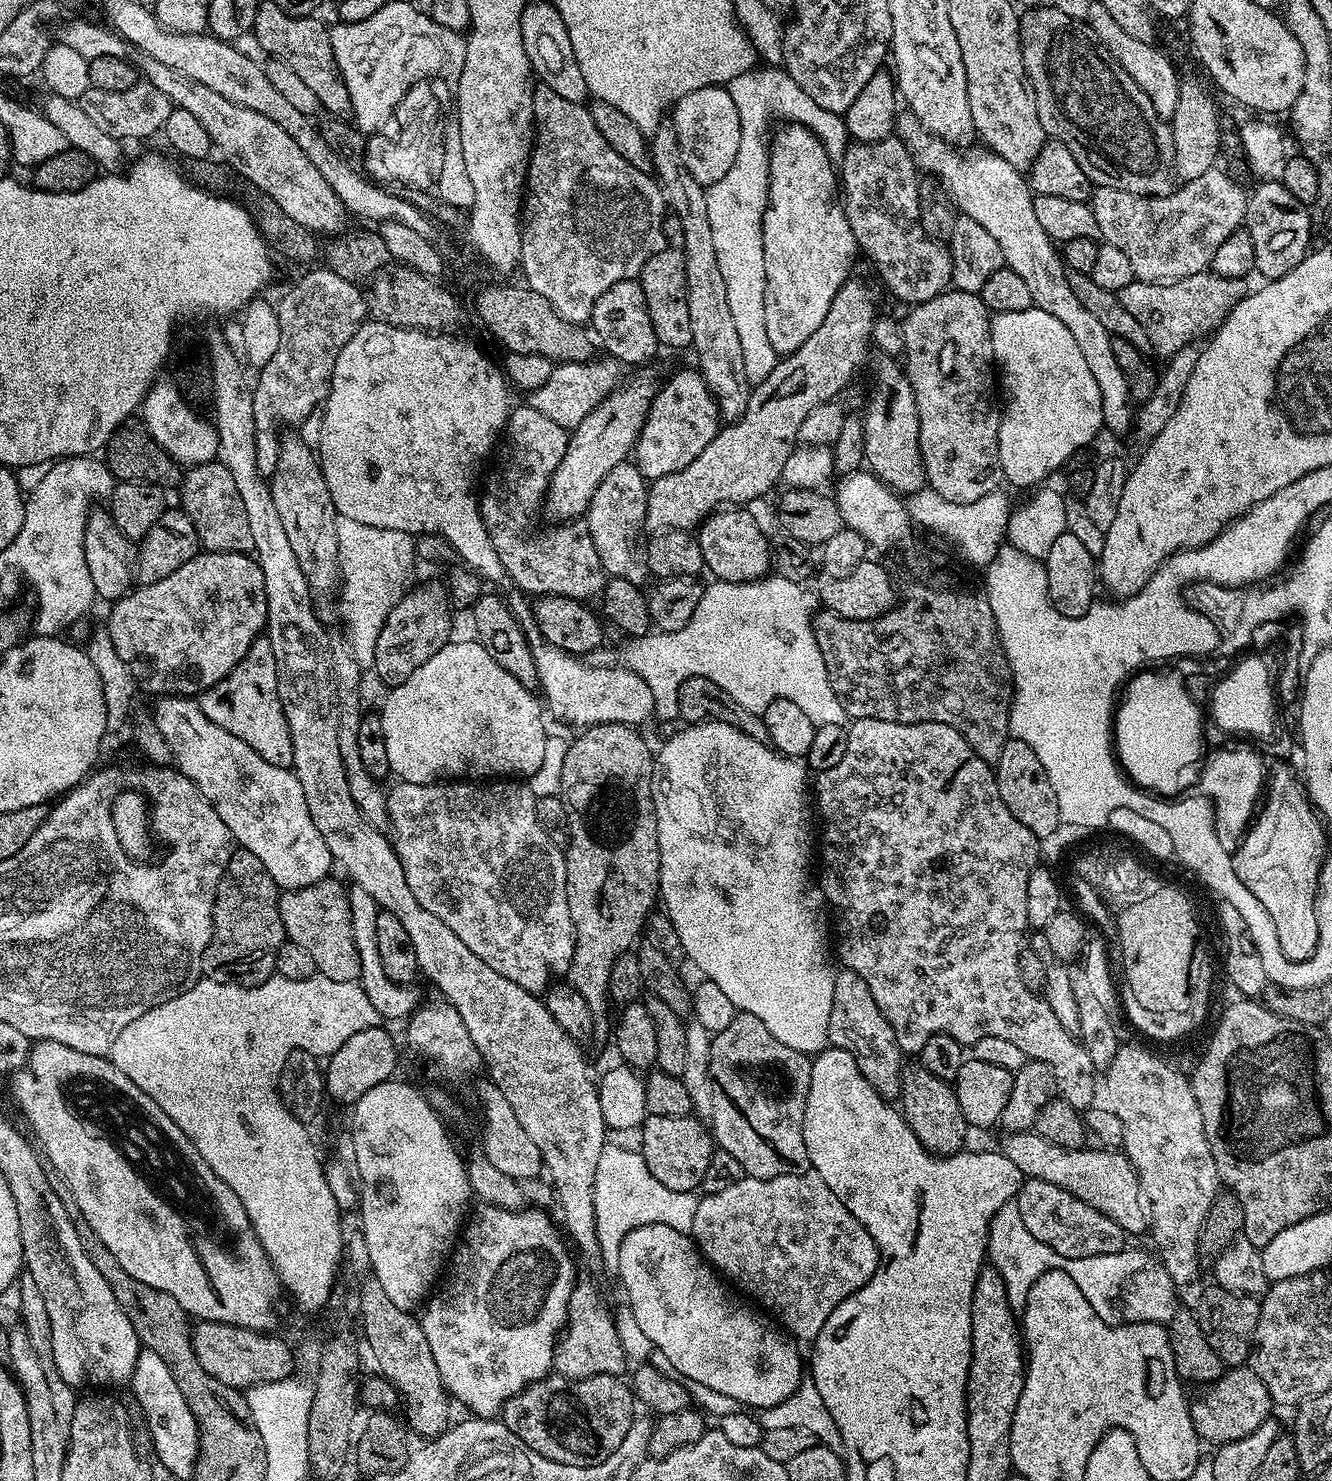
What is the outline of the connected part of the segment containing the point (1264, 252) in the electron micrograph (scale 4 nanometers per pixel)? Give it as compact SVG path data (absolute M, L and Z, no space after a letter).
M1268 178L1260 183L1262 184L1256 189L1248 192L1248 205L1242 227L1250 234L1250 242L1254 242L1256 272L1264 275L1265 281L1270 281L1282 278L1282 274L1290 274L1290 270L1294 270L1294 266L1298 266L1298 262L1302 262L1308 255L1308 243L1312 240L1312 218L1308 214L1309 205L1298 202L1298 198L1294 198L1294 194L1290 194L1290 190L1286 190L1286 186L1279 179Z

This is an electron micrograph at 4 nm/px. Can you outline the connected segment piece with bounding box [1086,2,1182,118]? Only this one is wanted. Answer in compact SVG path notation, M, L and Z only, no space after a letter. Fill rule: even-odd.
M1098 2L1090 4L1086 22L1094 30L1094 34L1098 34L1106 50L1110 50L1110 54L1120 63L1122 70L1126 70L1126 74L1130 74L1130 78L1134 78L1134 82L1138 82L1138 86L1146 90L1150 102L1154 102L1154 110L1158 110L1160 116L1171 118L1178 106L1178 90L1182 79L1181 73L1176 73L1171 58L1166 53L1159 52L1156 44L1138 42L1138 38L1126 34L1126 30L1122 30L1122 26L1118 26L1118 22L1110 18L1106 6Z

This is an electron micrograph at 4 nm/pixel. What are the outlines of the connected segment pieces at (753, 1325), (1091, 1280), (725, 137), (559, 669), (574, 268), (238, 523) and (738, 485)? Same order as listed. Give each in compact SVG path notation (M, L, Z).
M665 1224L638 1226L630 1230L620 1243L615 1271L620 1275L620 1284L628 1295L632 1320L637 1330L653 1344L651 1347L655 1351L662 1353L667 1367L677 1377L688 1382L693 1380L693 1385L707 1388L709 1392L726 1394L728 1398L734 1398L741 1406L752 1410L778 1406L786 1402L794 1390L798 1390L806 1372L806 1364L800 1361L797 1341L771 1319L761 1315L751 1303L739 1304L728 1293L729 1285L705 1261L689 1233L679 1232L674 1230L674 1226Z
M1014 1202L1003 1204L994 1214L994 1218L988 1221L988 1250L987 1259L991 1267L998 1270L1002 1282L1006 1286L1006 1298L1014 1310L1023 1309L1030 1286L1038 1282L1042 1274L1046 1274L1051 1268L1063 1268L1070 1278L1082 1290L1086 1302L1094 1306L1094 1314L1102 1318L1102 1322L1115 1325L1121 1319L1122 1312L1117 1307L1122 1296L1122 1289L1131 1281L1135 1272L1140 1272L1146 1266L1146 1260L1140 1252L1125 1250L1118 1254L1102 1254L1090 1258L1078 1258L1077 1260L1065 1260L1059 1256L1050 1246L1038 1242L1030 1230L1022 1223L1022 1214L1018 1214L1018 1206Z
M709 86L688 92L675 101L671 112L670 123L676 130L686 170L690 170L690 174L694 174L694 178L698 178L698 182L705 186L723 178L738 155L738 142L742 139L738 110L734 107L734 98L730 98L727 87Z
M512 590L512 593L506 596L506 603L511 608L512 613L515 614L516 621L520 624L520 628L528 640L529 647L532 648L538 688L539 691L544 691L542 700L549 713L552 711L558 719L565 720L568 724L577 724L577 729L580 730L591 728L593 724L641 726L640 724L646 723L648 719L650 721L653 719L654 694L650 694L650 686L646 686L646 682L642 682L642 678L638 678L638 674L634 674L630 669L623 666L615 666L616 668L587 668L583 664L585 662L583 659L577 658L569 652L564 652L544 640L533 616L533 605L525 593Z
M536 86L532 89L532 119L534 121L534 143L532 146L532 156L528 159L528 178L526 181L526 195L522 201L522 223L520 225L520 266L519 271L524 272L523 283L527 287L533 288L542 298L550 302L550 306L566 322L571 324L587 325L592 318L594 302L614 286L614 282L623 280L635 280L639 277L641 270L646 266L646 262L654 259L656 255L666 247L664 240L664 212L666 216L666 205L664 194L660 190L659 184L649 174L643 173L637 167L626 162L602 138L594 124L589 109L583 103L575 104L556 94L545 86Z
M219 459L205 464L193 464L179 481L179 507L194 524L194 530L200 539L201 549L205 552L252 552L250 538L250 522L246 522L246 510L242 506L242 498L238 494L238 486L234 486L234 478L230 470L220 463Z
M857 278L845 282L838 294L834 294L834 302L830 302L830 310L826 310L826 319L822 326L798 346L798 350L787 353L761 384L755 385L748 393L746 410L739 420L721 427L716 436L698 454L690 466L681 472L666 474L662 478L648 484L648 512L644 515L645 525L653 533L667 532L670 528L692 530L713 512L725 506L748 506L751 500L764 496L775 484L781 483L782 466L786 466L786 458L798 446L800 427L806 422L806 414L814 410L814 406L826 404L837 399L836 395L847 386L856 372L856 367L864 360L864 351L872 344L871 328L875 322L878 309L872 301L872 292Z

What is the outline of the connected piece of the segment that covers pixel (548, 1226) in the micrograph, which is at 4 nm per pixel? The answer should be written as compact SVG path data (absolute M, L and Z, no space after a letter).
M481 1203L480 1209L476 1213L473 1211L467 1217L466 1223L470 1225L470 1230L462 1230L459 1243L455 1245L454 1251L458 1253L458 1258L464 1258L466 1262L474 1262L474 1284L478 1284L478 1288L474 1290L474 1296L478 1300L484 1300L482 1304L474 1304L474 1306L482 1306L472 1310L472 1306L460 1306L460 1318L458 1318L458 1340L460 1344L456 1344L456 1316L458 1316L458 1298L456 1296L444 1296L444 1304L436 1304L434 1314L430 1316L419 1317L422 1330L426 1334L426 1342L430 1342L430 1350L434 1353L434 1362L438 1362L438 1374L442 1374L442 1382L449 1397L454 1398L460 1404L465 1404L469 1408L471 1415L476 1418L496 1418L501 1415L504 1403L510 1398L514 1398L514 1394L518 1394L523 1388L529 1388L535 1384L537 1380L543 1380L545 1376L553 1371L552 1355L556 1352L556 1342L564 1327L568 1323L568 1307L570 1306L570 1294L573 1286L578 1283L578 1275L576 1276L576 1268L572 1265L573 1253L564 1249L566 1245L565 1237L562 1235L561 1229L552 1225L552 1220L544 1212L528 1212L529 1210L517 1210L514 1208L499 1208L493 1204Z

